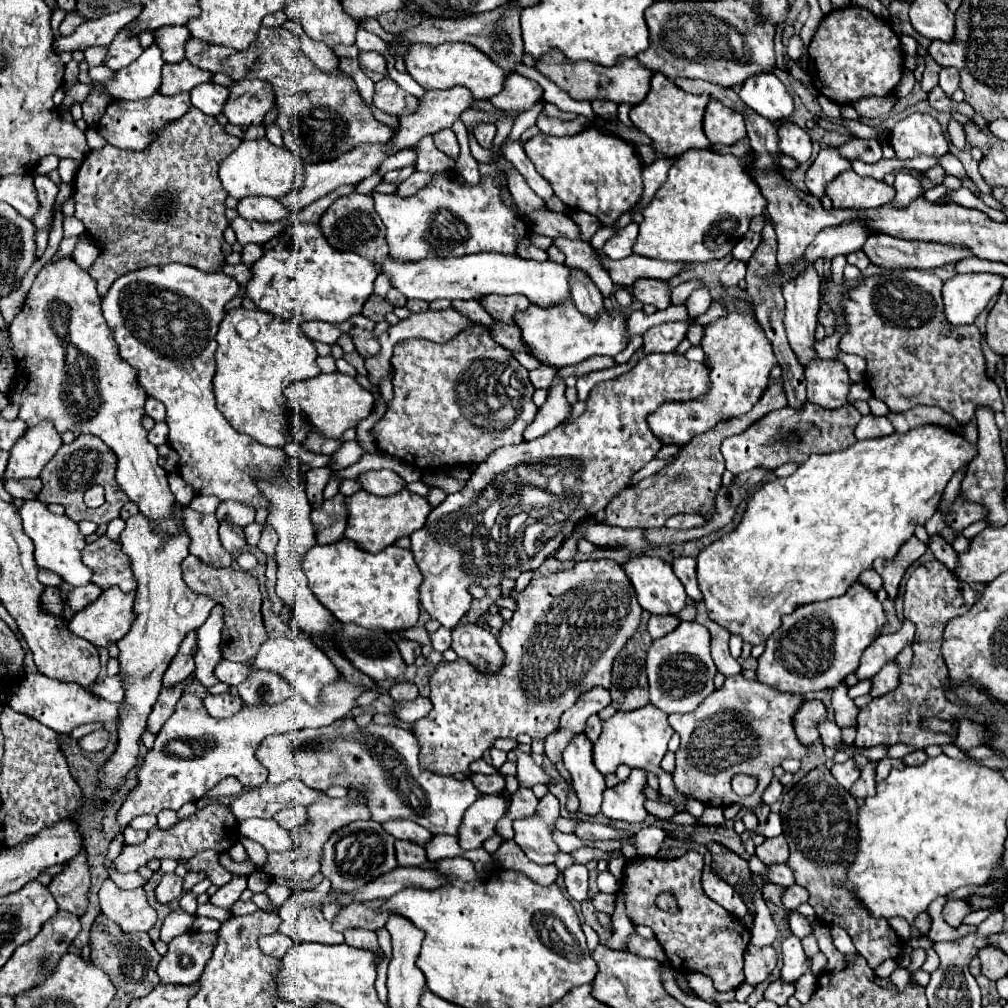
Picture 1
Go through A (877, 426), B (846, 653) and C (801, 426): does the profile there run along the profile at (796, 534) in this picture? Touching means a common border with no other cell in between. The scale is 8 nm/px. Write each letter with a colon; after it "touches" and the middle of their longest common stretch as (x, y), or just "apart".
A: touches (875, 437)
B: touches (805, 604)
C: touches (828, 452)

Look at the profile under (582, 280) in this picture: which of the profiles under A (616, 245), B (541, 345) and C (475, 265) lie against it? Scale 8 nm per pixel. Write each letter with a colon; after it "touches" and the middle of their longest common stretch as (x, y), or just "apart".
A: apart
B: touches (584, 314)
C: touches (569, 283)

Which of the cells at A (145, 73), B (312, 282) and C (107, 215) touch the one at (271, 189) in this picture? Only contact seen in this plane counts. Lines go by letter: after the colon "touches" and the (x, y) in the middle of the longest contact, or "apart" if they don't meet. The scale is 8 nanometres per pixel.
A: apart
B: apart
C: touches (219, 163)

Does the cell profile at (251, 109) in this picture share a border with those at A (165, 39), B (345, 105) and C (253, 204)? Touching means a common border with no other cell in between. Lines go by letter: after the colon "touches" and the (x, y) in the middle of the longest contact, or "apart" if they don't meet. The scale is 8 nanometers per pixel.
A: apart
B: touches (261, 80)
C: apart

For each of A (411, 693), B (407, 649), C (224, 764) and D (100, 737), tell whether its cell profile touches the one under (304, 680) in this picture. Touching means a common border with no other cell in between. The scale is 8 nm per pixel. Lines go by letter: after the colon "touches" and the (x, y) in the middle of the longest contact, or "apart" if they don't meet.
A: apart
B: apart
C: touches (319, 695)
D: apart

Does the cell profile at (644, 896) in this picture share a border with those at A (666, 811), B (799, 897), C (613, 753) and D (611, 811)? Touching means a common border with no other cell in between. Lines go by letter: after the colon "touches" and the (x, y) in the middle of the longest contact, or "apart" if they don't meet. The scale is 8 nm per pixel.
A: apart
B: apart
C: apart
D: apart

